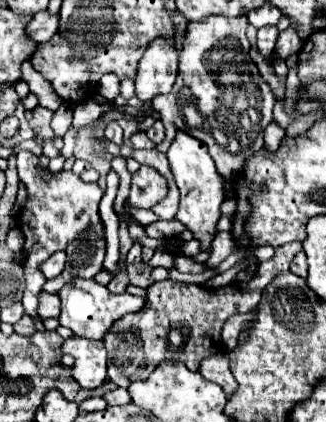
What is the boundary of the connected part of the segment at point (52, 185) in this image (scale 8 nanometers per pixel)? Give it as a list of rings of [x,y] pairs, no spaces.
[[[31,151],[17,153],[17,169],[19,169],[19,179],[25,183],[29,191],[27,203],[17,217],[19,219],[17,223],[25,235],[23,271],[25,271],[27,289],[23,293],[21,303],[25,307],[25,313],[29,313],[31,317],[37,317],[37,297],[45,283],[45,277],[41,275],[39,265],[45,259],[49,259],[55,251],[65,251],[65,247],[73,243],[73,239],[77,239],[81,231],[89,231],[89,227],[93,227],[93,231],[105,233],[103,221],[99,217],[99,209],[97,209],[103,197],[103,191],[99,189],[97,183],[85,183],[79,179],[79,175],[71,171],[59,171],[53,175],[47,169],[41,169],[39,159]]]

